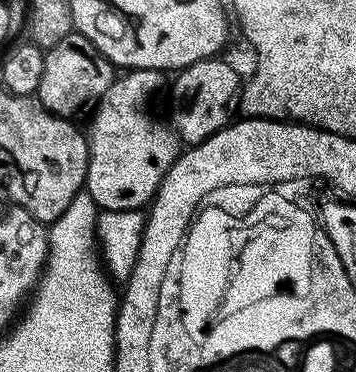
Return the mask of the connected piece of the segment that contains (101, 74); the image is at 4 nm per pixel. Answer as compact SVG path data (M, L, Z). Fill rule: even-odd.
M71 33L44 51L42 85L38 85L36 95L50 113L72 117L75 116L75 111L82 110L87 103L95 104L106 93L113 78L114 68L111 61L85 35Z

